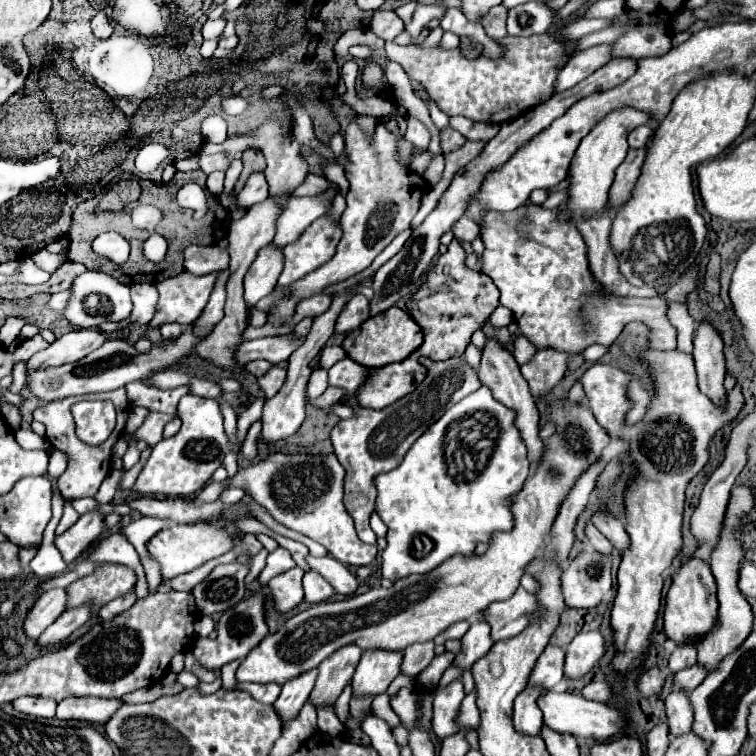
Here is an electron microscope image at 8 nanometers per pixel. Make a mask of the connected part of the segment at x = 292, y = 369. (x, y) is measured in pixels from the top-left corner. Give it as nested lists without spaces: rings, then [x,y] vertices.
[[[354,284],[350,288],[344,288],[342,292],[334,292],[330,308],[324,314],[320,314],[320,316],[316,316],[312,320],[312,328],[310,328],[306,340],[300,344],[300,348],[296,348],[292,352],[292,356],[288,360],[288,370],[286,370],[284,386],[280,388],[278,396],[266,398],[266,404],[264,404],[264,410],[262,410],[262,420],[260,422],[262,422],[262,438],[264,438],[264,442],[274,444],[276,440],[284,440],[284,438],[292,436],[300,428],[300,424],[304,422],[304,418],[306,418],[306,404],[308,404],[306,384],[308,384],[308,378],[310,378],[310,372],[312,372],[310,362],[320,354],[320,350],[326,344],[326,340],[334,334],[334,320],[338,318],[338,312],[342,312],[342,308],[352,300],[352,296],[356,294],[358,286],[362,286],[362,284]]]

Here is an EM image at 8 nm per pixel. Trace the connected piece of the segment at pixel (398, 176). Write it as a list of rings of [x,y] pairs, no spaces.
[[[352,122],[346,130],[346,150],[348,150],[348,164],[344,166],[346,178],[350,182],[350,190],[346,194],[346,210],[340,216],[340,228],[342,228],[342,240],[338,244],[338,250],[334,258],[314,272],[302,276],[302,280],[296,280],[294,284],[284,286],[282,290],[274,290],[266,300],[260,300],[256,304],[256,310],[270,312],[274,304],[280,300],[280,296],[292,296],[296,300],[306,300],[310,296],[316,296],[322,292],[322,288],[328,288],[330,284],[348,280],[362,270],[366,270],[372,260],[392,242],[396,234],[406,230],[416,216],[420,208],[422,194],[426,190],[426,182],[422,176],[414,174],[412,170],[404,168],[404,162],[396,156],[396,142],[398,136],[394,136],[384,124],[378,124],[372,142],[360,132],[356,122]]]

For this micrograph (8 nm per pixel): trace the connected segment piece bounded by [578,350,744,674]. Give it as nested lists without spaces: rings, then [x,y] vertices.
[[[646,350],[638,356],[638,360],[650,366],[654,394],[644,420],[634,426],[626,426],[626,412],[632,408],[628,400],[628,382],[632,376],[628,372],[596,362],[578,378],[578,382],[584,386],[594,418],[602,428],[606,428],[606,432],[610,432],[610,438],[620,438],[628,444],[628,456],[632,458],[636,470],[634,478],[624,490],[630,548],[622,552],[622,562],[618,568],[618,594],[612,608],[612,628],[618,648],[612,668],[618,674],[640,666],[650,646],[648,636],[660,610],[660,592],[664,584],[662,572],[678,558],[682,550],[682,512],[686,486],[708,464],[708,446],[712,436],[722,426],[730,424],[744,408],[744,394],[738,384],[726,394],[726,404],[722,406],[714,404],[706,394],[700,392],[692,354],[678,350]]]

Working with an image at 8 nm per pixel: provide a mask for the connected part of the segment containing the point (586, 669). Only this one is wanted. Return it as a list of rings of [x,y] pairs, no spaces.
[[[600,630],[580,632],[566,646],[566,678],[578,680],[592,672],[598,660],[606,654],[606,642]]]

